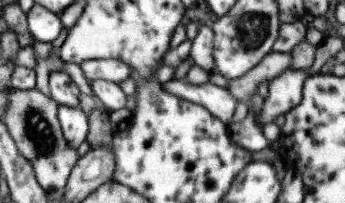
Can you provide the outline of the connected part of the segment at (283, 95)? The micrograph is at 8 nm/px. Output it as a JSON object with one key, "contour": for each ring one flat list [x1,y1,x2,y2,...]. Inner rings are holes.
{"contour":[[287,69,272,79,262,111,255,115,256,123,262,128,263,123,274,121,279,114,285,114,298,105,302,99,303,85,307,77,307,69]]}

